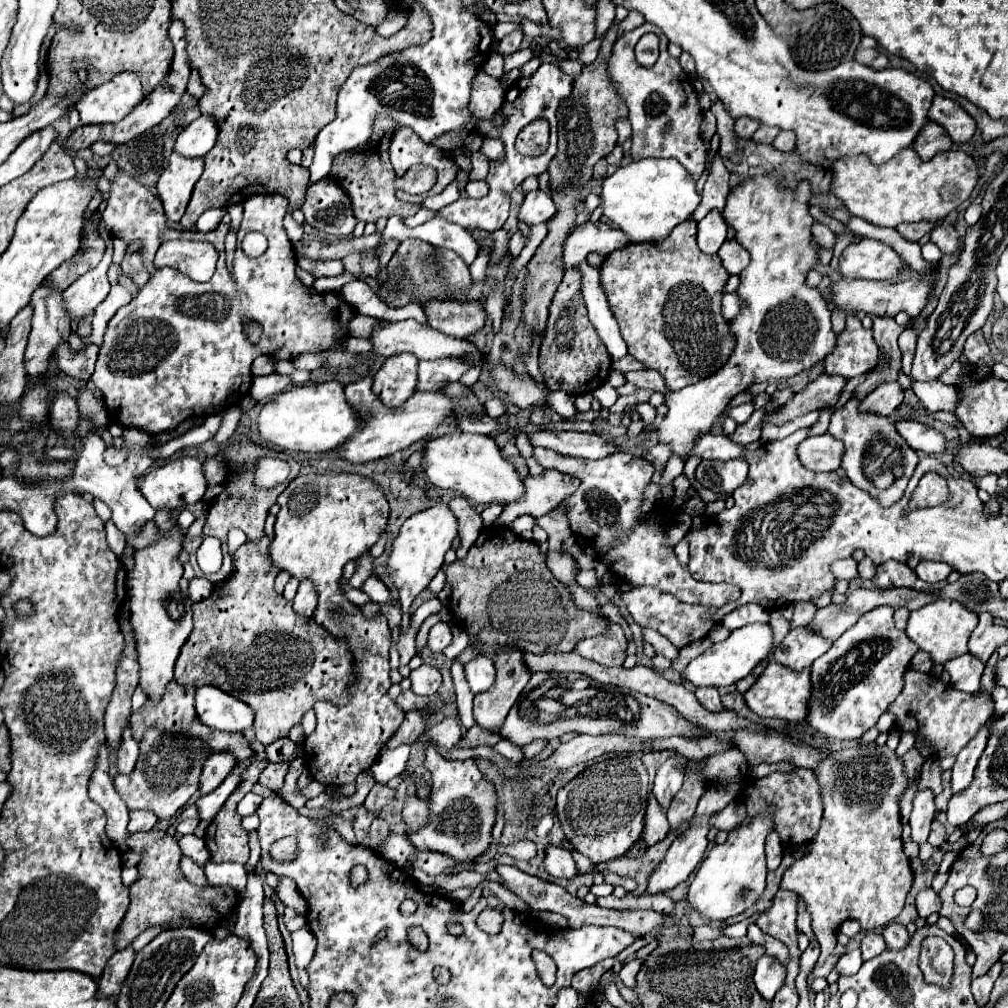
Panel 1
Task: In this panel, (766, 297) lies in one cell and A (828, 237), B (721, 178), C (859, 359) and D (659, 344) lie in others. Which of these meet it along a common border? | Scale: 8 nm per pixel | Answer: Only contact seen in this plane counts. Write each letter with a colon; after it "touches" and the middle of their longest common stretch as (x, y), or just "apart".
A: touches (813, 235)
B: touches (725, 199)
C: touches (832, 350)
D: touches (716, 370)

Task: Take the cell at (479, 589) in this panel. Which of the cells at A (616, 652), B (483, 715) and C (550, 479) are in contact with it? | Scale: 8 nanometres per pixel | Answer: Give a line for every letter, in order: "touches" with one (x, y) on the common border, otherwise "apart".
A: touches (591, 636)
B: touches (507, 648)
C: touches (502, 524)

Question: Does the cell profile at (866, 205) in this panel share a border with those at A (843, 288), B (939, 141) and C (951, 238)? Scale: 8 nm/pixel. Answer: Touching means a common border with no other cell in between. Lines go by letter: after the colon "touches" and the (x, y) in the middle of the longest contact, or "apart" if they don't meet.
A: apart
B: touches (933, 155)
C: touches (946, 216)

